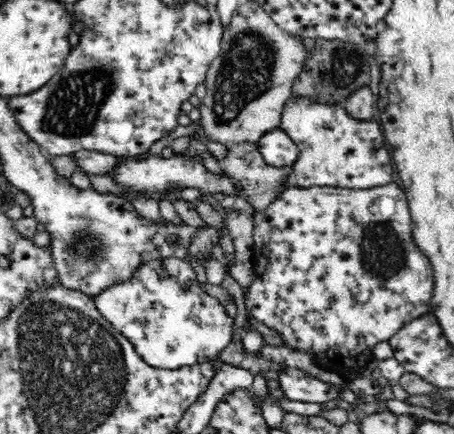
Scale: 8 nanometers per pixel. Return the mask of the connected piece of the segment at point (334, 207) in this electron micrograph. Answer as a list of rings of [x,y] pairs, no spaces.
[[[386,183],[365,189],[338,187],[290,187],[262,212],[254,225],[254,268],[252,285],[244,292],[248,317],[263,322],[283,336],[282,346],[310,353],[312,359],[324,369],[333,369],[342,374],[346,382],[354,381],[364,372],[369,358],[378,342],[389,341],[406,323],[431,311],[430,302],[434,287],[434,271],[426,255],[418,249],[411,234],[410,207],[405,192],[396,183]]]

